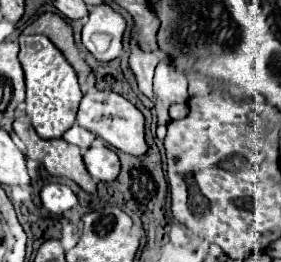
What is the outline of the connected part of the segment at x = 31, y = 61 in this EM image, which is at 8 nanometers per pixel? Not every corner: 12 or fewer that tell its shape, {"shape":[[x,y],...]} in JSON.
{"shape":[[20,35],[26,115],[62,137],[82,99],[76,71],[46,35]]}

